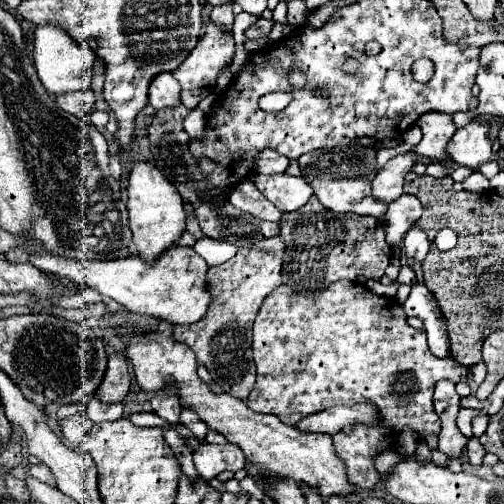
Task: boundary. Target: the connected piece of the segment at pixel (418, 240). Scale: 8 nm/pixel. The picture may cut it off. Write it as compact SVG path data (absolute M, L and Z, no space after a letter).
M412 228L406 236L404 236L404 244L402 244L402 252L408 260L416 260L416 262L422 262L428 254L428 248L430 248L430 240L428 236L420 230L420 228Z

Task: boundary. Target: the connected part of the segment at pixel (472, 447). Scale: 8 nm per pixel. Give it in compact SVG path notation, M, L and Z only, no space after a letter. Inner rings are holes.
M472 436L468 439L466 454L468 454L468 458L470 458L472 464L482 464L482 456L484 456L486 452L484 452L484 448L479 442L479 438Z

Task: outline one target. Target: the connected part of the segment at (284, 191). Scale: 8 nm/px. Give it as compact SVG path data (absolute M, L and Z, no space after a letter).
M256 174L254 182L256 182L258 190L280 212L298 210L312 196L312 188L310 188L310 184L304 182L304 178L294 178L294 176L288 176L288 174L276 174L276 176Z

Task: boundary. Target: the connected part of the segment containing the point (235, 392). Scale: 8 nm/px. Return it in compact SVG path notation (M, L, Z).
M282 236L266 238L248 248L238 248L236 256L224 264L212 266L208 270L208 286L210 286L210 308L204 320L188 326L172 326L174 340L186 344L196 352L198 364L204 364L216 384L230 396L246 400L250 390L254 388L256 368L252 360L252 322L262 300L278 288L282 282L282 256L286 244L282 244Z

